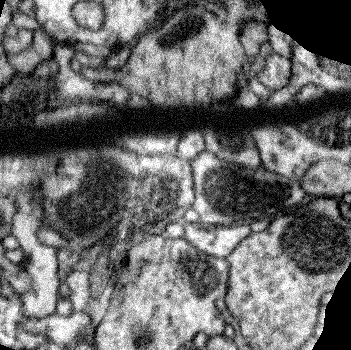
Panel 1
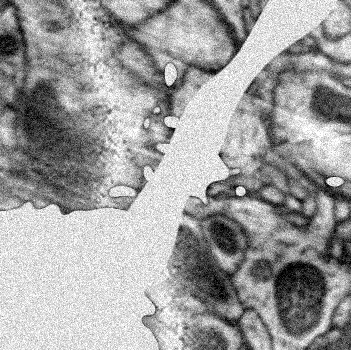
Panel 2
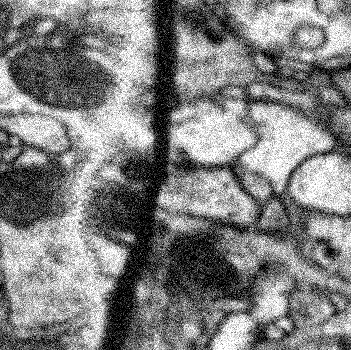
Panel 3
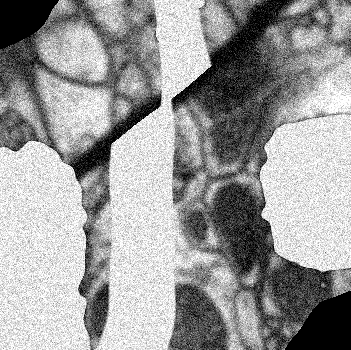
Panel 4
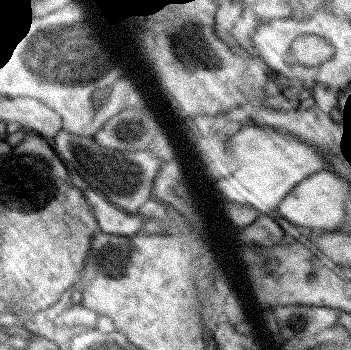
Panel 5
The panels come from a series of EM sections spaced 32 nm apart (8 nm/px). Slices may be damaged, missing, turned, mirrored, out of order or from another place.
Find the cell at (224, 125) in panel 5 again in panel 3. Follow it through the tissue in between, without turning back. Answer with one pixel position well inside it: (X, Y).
(211, 134)

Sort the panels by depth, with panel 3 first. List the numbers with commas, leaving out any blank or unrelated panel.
3, 1, 4, 5, 2

